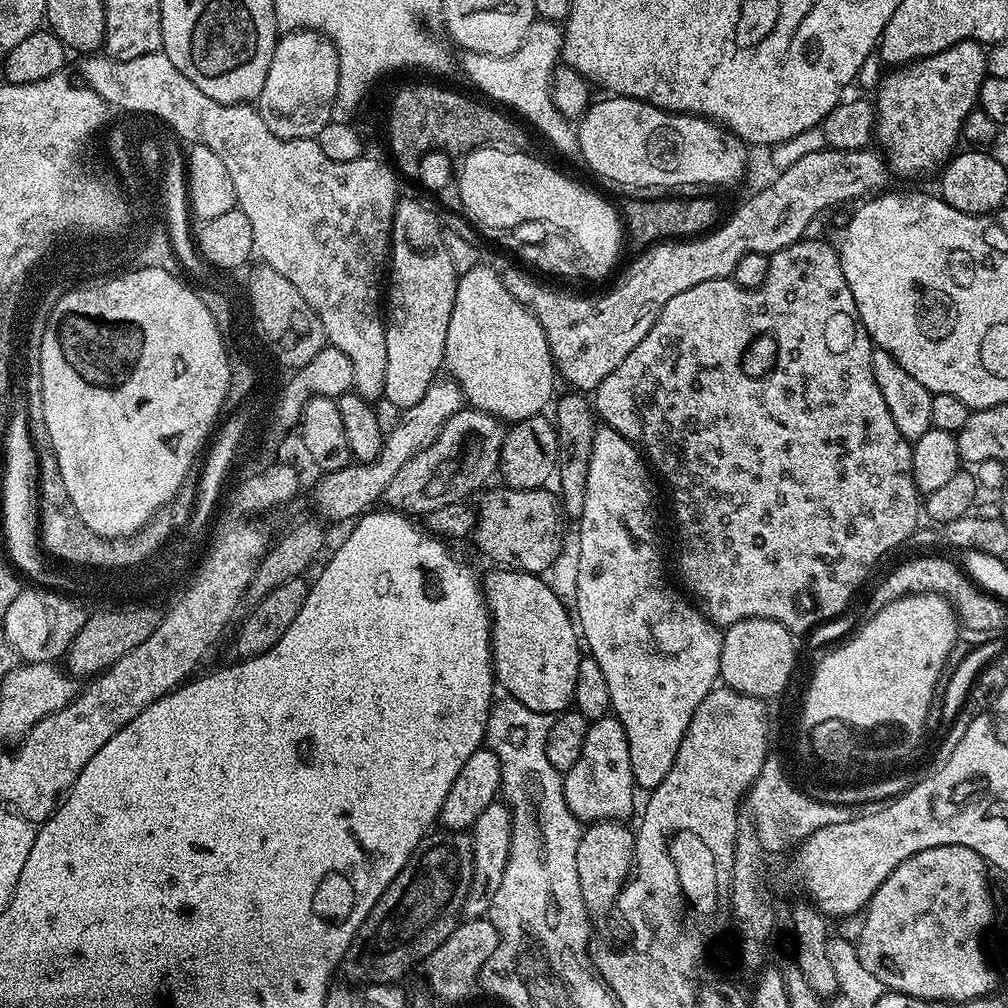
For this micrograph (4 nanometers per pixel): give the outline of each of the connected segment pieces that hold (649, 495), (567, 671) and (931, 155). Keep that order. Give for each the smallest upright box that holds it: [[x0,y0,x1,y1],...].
[[574,426,722,790],[482,567,582,714],[874,40,988,176]]

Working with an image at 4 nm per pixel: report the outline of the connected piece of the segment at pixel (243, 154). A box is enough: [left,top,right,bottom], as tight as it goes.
[79,51,398,402]

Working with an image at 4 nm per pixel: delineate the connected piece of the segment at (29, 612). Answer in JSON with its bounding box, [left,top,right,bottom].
[2,586,86,664]

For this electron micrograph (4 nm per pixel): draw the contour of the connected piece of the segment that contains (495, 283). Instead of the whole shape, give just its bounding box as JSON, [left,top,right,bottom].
[444,262,558,422]

